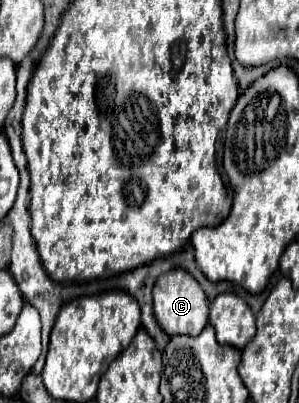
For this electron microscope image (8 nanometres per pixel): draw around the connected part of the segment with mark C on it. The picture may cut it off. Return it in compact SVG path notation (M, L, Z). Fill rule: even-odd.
M175 268L175 270L159 276L159 280L155 282L155 288L153 288L153 312L155 312L155 318L157 318L159 326L169 336L179 336L179 334L197 336L207 324L209 300L205 296L203 288L199 286L199 282L187 270Z

